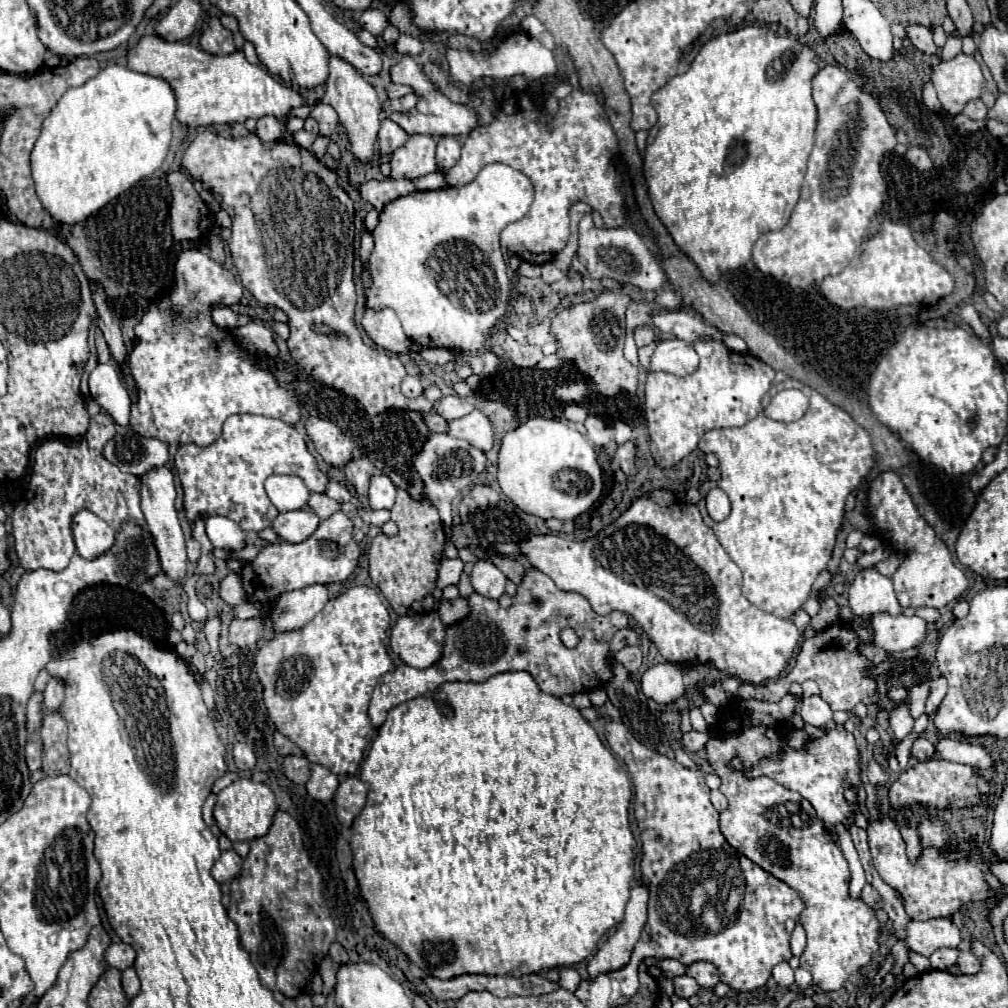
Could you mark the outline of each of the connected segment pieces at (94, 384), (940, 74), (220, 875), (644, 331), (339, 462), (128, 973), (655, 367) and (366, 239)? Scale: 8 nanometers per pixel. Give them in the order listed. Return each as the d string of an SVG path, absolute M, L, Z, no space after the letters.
M111 363L97 365L89 375L89 391L91 397L105 409L113 421L121 427L129 425L129 393L123 387L115 367Z
M959 53L949 61L941 61L931 75L943 109L951 115L963 111L963 107L979 99L985 87L985 79L979 63L973 55Z
M229 849L221 853L219 861L211 869L211 875L217 883L227 883L241 871L241 865L243 865L243 859L233 849Z
M641 327L641 329L635 331L635 343L637 343L637 347L649 345L649 343L653 343L653 339L655 339L655 335L653 335L653 329L649 329L649 327Z
M309 417L305 421L305 429L325 463L333 467L343 467L351 461L355 443L347 435L343 435L335 423L319 417Z
M133 967L125 969L125 971L123 971L123 991L125 991L125 995L127 995L129 999L133 999L133 997L139 993L139 989L141 989L141 981L139 981L135 969L133 969Z
M667 339L659 341L649 363L649 371L665 371L673 375L689 375L697 369L697 353L687 341Z
M365 231L363 235L361 235L361 261L363 261L363 265L367 263L367 257L369 257L369 253L371 253L371 249L373 249L373 237L371 237L371 233L369 231Z

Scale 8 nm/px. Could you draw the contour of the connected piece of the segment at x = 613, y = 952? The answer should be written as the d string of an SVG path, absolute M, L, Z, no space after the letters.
M639 879L631 887L631 899L627 903L623 921L617 925L617 931L597 949L593 959L587 963L591 979L597 977L599 973L621 969L623 965L629 963L633 947L639 941L639 935L647 921L647 899L649 887L643 879Z

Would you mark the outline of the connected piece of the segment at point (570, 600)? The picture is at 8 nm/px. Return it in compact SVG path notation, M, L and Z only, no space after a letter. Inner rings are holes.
M529 567L525 571L523 581L517 585L513 605L507 609L503 609L495 599L483 597L475 591L469 595L467 603L471 613L445 627L443 655L437 663L427 669L399 665L381 677L369 705L373 727L379 727L395 705L421 697L445 681L485 681L491 675L505 671L529 671L541 691L561 697L593 691L613 677L607 661L609 643L619 629L629 625L629 617L621 611L611 611L609 615L595 613L593 623L589 601L579 593L561 591L539 569ZM565 627L571 627L579 637L575 649L567 649L559 639L559 633Z

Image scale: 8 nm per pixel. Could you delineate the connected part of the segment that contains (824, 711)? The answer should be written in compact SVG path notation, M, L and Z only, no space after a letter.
M811 695L801 701L801 717L809 725L823 727L833 719L833 711L827 701L823 701L819 695Z

